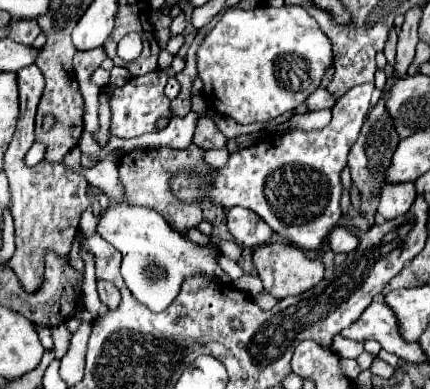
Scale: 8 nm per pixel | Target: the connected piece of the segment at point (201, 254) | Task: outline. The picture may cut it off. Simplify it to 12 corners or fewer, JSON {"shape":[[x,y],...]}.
{"shape":[[107,206],[97,232],[123,254],[127,288],[165,310],[183,278],[229,276],[215,246],[151,208]]}

